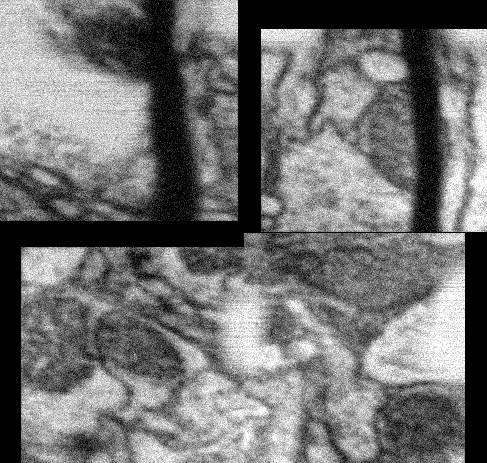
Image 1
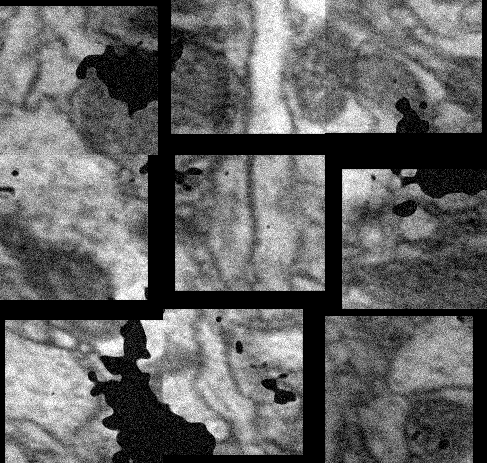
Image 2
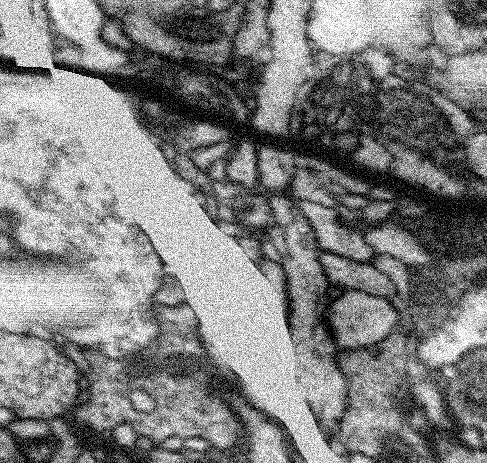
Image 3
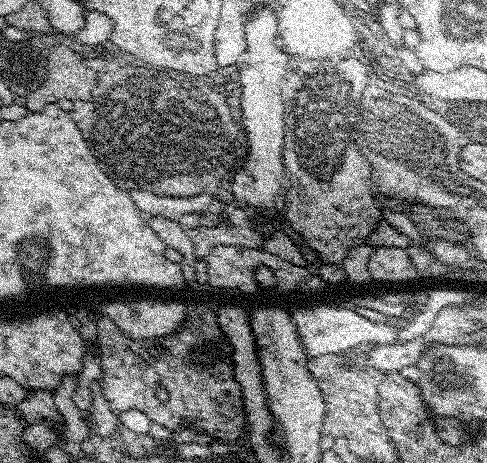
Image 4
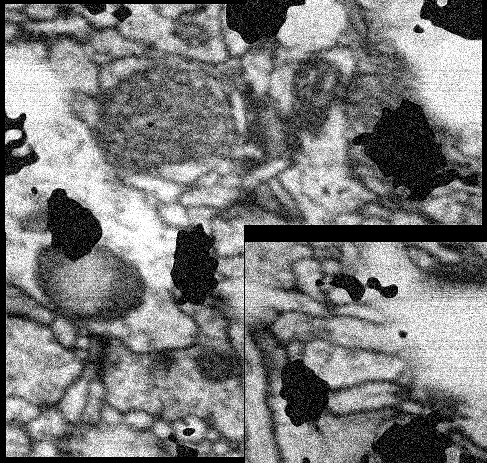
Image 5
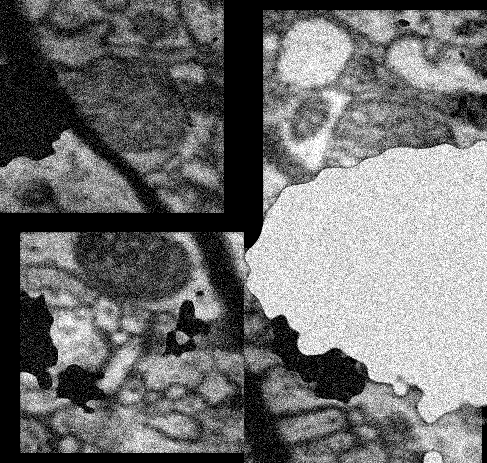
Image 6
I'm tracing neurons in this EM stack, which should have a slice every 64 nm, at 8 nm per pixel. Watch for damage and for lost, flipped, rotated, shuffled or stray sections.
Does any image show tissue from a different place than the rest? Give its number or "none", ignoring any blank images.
none

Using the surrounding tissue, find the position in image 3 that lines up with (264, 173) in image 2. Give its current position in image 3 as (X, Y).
(270, 162)

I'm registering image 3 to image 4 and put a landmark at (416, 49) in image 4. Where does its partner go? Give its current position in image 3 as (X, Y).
(431, 33)

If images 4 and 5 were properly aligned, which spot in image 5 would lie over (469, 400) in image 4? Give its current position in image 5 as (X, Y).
(472, 434)

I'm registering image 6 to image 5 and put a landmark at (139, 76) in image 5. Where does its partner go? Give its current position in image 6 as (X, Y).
(78, 73)

